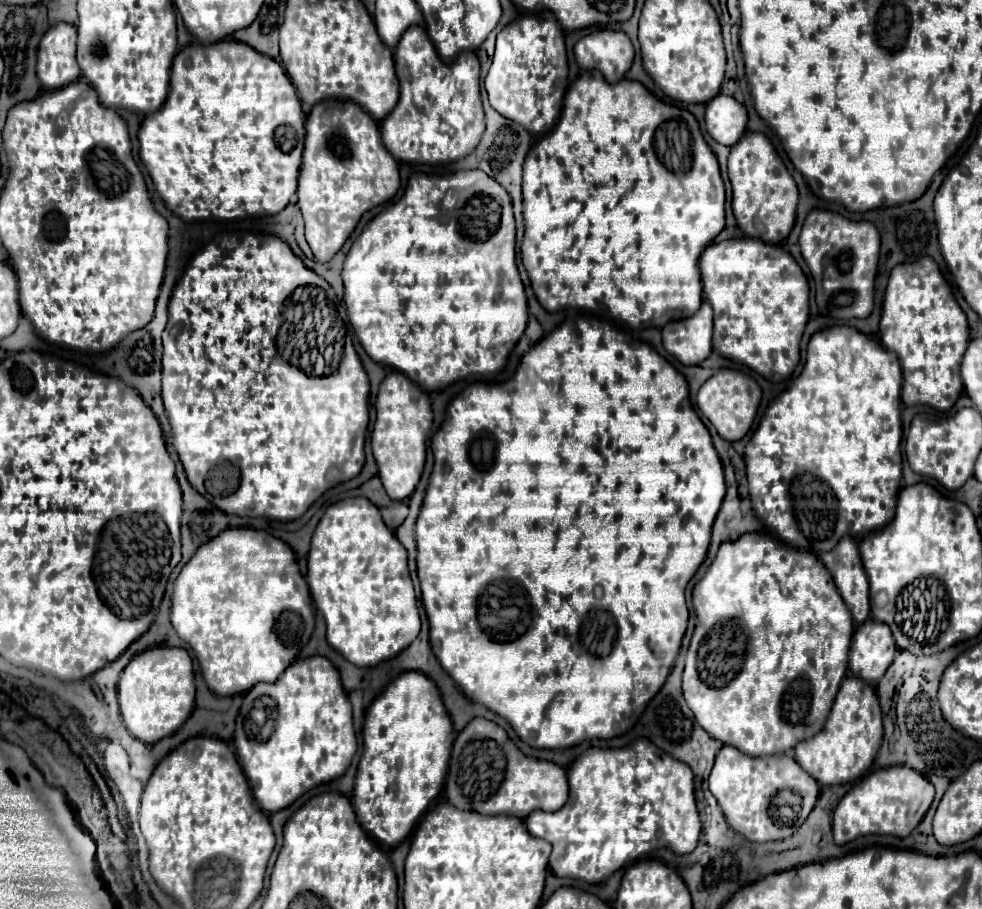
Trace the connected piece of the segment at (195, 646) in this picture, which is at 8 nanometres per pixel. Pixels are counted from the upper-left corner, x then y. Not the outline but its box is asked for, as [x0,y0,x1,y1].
[170,527,315,696]

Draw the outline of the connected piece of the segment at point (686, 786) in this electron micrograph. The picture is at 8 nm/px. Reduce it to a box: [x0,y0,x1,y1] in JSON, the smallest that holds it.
[526,738,700,884]

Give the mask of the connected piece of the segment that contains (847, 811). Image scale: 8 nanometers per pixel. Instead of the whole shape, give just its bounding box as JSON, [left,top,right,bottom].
[834,766,934,846]

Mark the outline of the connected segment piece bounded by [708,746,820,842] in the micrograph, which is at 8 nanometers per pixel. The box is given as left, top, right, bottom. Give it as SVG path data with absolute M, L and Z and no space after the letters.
M724 746L714 762L714 768L710 772L710 792L714 794L714 798L718 800L728 824L742 834L744 838L752 840L752 842L768 842L768 840L782 840L788 838L792 834L792 830L786 830L782 826L776 826L774 820L768 816L768 806L772 800L772 794L790 788L794 792L800 792L804 808L810 810L816 804L820 786L818 782L804 772L796 760L788 758L788 756L746 756L740 750L736 750L734 746Z

